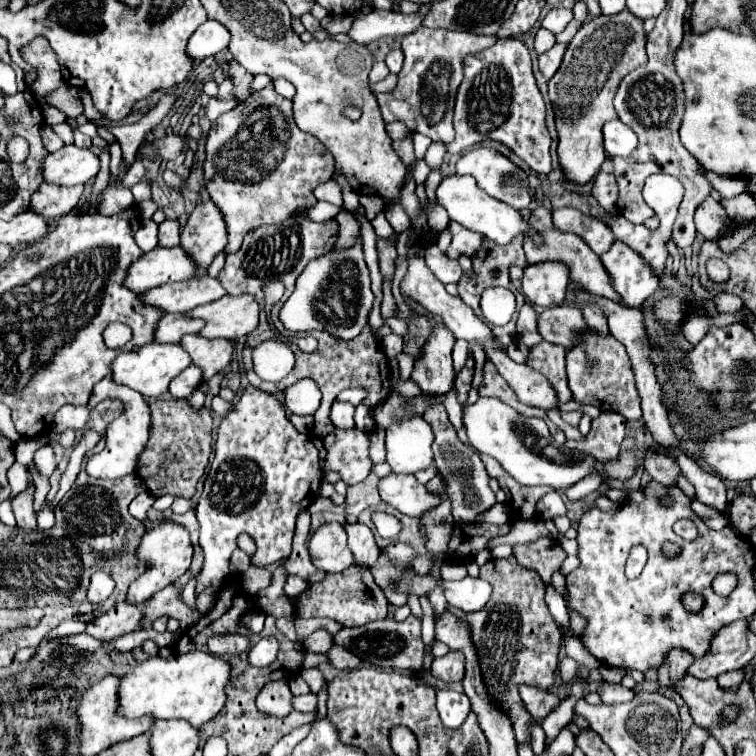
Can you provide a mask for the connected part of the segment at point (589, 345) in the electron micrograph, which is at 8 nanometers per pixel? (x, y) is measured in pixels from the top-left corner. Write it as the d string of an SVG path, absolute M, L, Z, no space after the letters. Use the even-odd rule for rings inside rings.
M596 329L582 331L576 347L572 347L566 353L566 371L568 371L568 385L574 395L574 401L590 403L606 411L622 413L628 421L636 421L642 417L640 397L634 385L632 365L626 355L626 347L610 333L602 335ZM590 363L596 363L596 365L590 367Z

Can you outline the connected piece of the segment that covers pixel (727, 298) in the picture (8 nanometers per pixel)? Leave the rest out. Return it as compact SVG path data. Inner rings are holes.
M718 293L714 297L714 303L718 313L734 313L736 309L742 307L742 299L732 293Z

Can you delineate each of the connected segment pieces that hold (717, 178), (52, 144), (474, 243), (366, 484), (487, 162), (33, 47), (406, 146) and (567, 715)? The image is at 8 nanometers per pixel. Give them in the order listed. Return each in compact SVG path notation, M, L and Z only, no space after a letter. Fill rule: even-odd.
M708 173L708 181L716 191L720 191L722 197L736 197L742 193L748 193L748 181L742 177L726 177L726 175L716 175Z
M43 126L41 129L42 139L44 143L44 147L46 147L46 150L49 153L56 152L59 148L61 148L64 144L63 142L57 138L57 136L54 133L51 133L50 126Z
M450 221L450 231L452 231L452 245L456 249L457 259L462 253L472 257L480 249L482 245L480 233L468 231L466 227L460 227L460 223L454 223L454 221Z
M368 475L362 483L352 485L348 489L348 497L346 497L348 515L356 515L358 517L366 509L378 509L382 499L378 495L376 485L378 485L378 477L376 475Z
M472 147L470 151L466 151L456 163L456 173L458 175L472 175L482 191L486 191L494 199L500 199L502 203L508 203L510 207L522 209L522 207L528 207L532 201L530 191L528 191L530 189L528 187L528 173L524 169L520 169L518 165L514 165L508 157L504 157L502 153L498 153L490 147Z
M36 37L28 47L22 49L22 57L26 63L38 69L38 79L32 83L30 89L38 97L38 103L42 107L48 107L44 97L48 97L52 91L56 91L64 83L56 53L50 49L44 37Z
M400 139L400 141L394 141L394 149L398 153L398 157L402 159L402 163L406 167L410 167L414 163L414 147L412 147L412 139Z
M576 679L574 687L572 687L572 695L562 700L543 722L541 722L541 726L546 734L545 747L570 722L574 714L574 706L580 697L582 697L582 687L580 687L580 679Z

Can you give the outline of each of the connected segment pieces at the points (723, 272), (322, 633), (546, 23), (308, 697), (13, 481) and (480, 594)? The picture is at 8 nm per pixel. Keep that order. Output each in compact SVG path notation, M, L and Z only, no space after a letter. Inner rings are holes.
M710 259L706 267L708 267L708 275L710 275L712 281L722 283L722 281L728 279L728 265L726 265L724 261L720 261L720 259Z
M318 629L304 641L304 647L312 653L326 653L332 647L332 637L326 629Z
M556 7L552 11L548 11L548 15L542 19L542 27L546 27L548 31L552 31L554 35L558 35L560 31L564 31L564 27L572 21L572 9L562 9Z
M306 693L306 695L294 697L292 705L296 711L316 711L316 693Z
M14 463L10 469L8 469L8 483L12 487L12 495L20 495L24 489L26 489L26 467L20 465L20 463Z
M464 577L462 581L442 581L442 585L448 603L464 613L480 611L492 595L492 587L484 579Z

